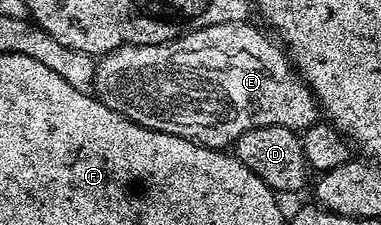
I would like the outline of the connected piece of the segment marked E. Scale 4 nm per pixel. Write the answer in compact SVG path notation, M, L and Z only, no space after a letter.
M249 21L243 23L220 23L219 25L204 27L198 31L187 31L181 38L172 39L166 43L139 45L138 47L120 47L114 51L109 51L96 60L97 68L93 74L92 85L95 97L103 105L107 105L107 109L115 109L115 113L119 113L147 129L171 133L175 137L183 137L193 143L202 143L203 146L214 149L225 149L230 145L236 144L238 137L256 127L279 125L300 133L305 128L310 127L312 123L318 122L319 104L317 98L313 96L313 90L309 88L309 84L297 74L284 46L272 34L269 34L270 36L264 35L259 28L252 27L251 24L252 22Z

